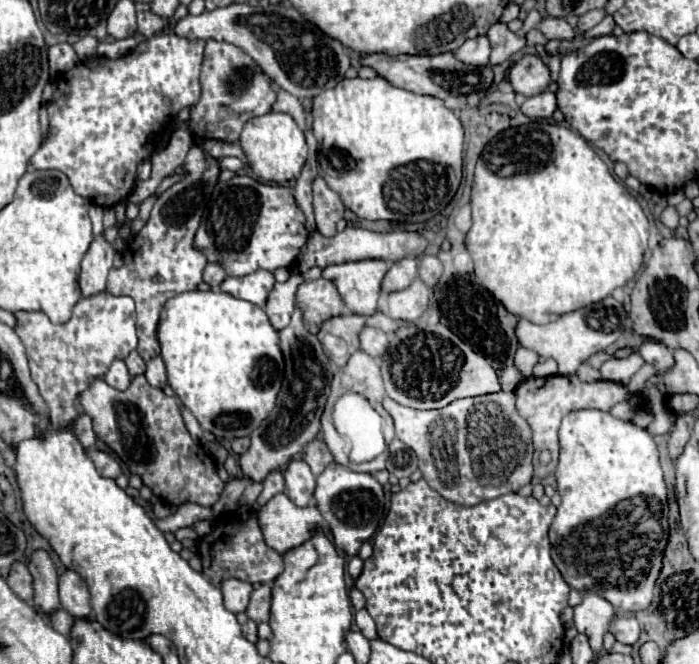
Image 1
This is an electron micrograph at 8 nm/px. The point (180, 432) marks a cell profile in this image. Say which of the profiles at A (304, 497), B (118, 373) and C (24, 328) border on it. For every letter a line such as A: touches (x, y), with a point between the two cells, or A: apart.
A: apart
B: touches (115, 387)
C: touches (82, 391)

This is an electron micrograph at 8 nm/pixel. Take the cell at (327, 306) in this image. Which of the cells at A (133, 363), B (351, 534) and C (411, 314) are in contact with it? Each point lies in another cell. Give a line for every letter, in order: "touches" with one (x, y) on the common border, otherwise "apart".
A: apart
B: apart
C: apart

